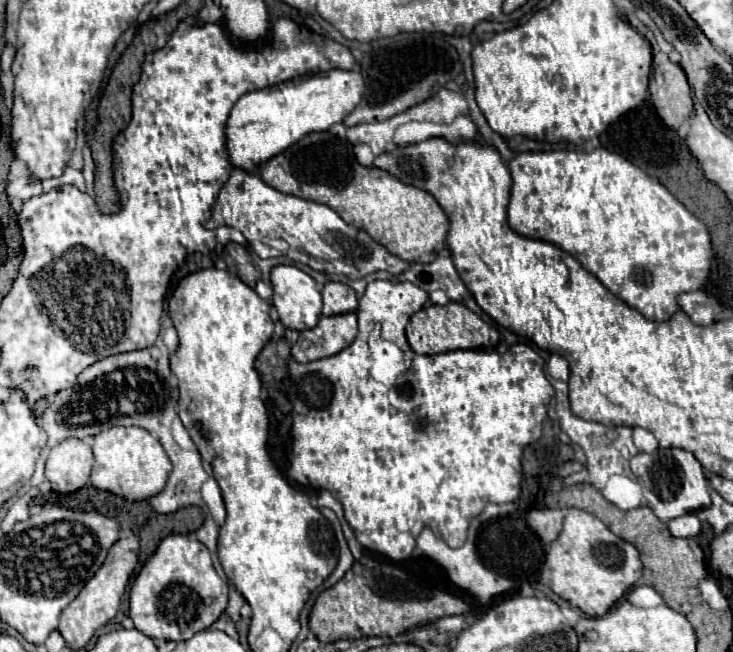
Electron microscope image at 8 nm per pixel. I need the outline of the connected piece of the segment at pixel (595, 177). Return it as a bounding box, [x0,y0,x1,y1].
[508,147,712,319]

